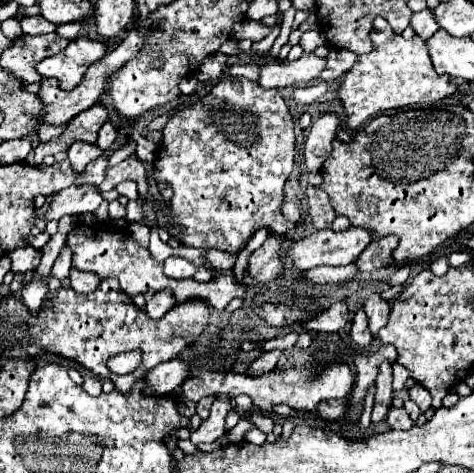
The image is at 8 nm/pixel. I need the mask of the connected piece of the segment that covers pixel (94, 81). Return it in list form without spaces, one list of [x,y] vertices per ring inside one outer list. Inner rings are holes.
[[[130,31],[130,33],[126,35],[126,39],[124,39],[114,51],[110,51],[110,53],[104,55],[100,61],[96,61],[94,65],[88,67],[88,71],[82,75],[82,81],[80,81],[72,91],[62,91],[62,89],[58,89],[58,81],[54,81],[54,79],[42,79],[42,89],[38,91],[38,99],[42,101],[42,121],[44,121],[44,123],[50,123],[50,125],[64,125],[64,123],[68,123],[72,117],[76,117],[78,113],[90,109],[90,107],[100,99],[108,75],[110,75],[110,73],[116,73],[126,61],[130,61],[130,57],[136,57],[138,51],[140,51],[142,45],[144,45],[144,39],[146,39],[146,37],[142,37],[142,33]]]

